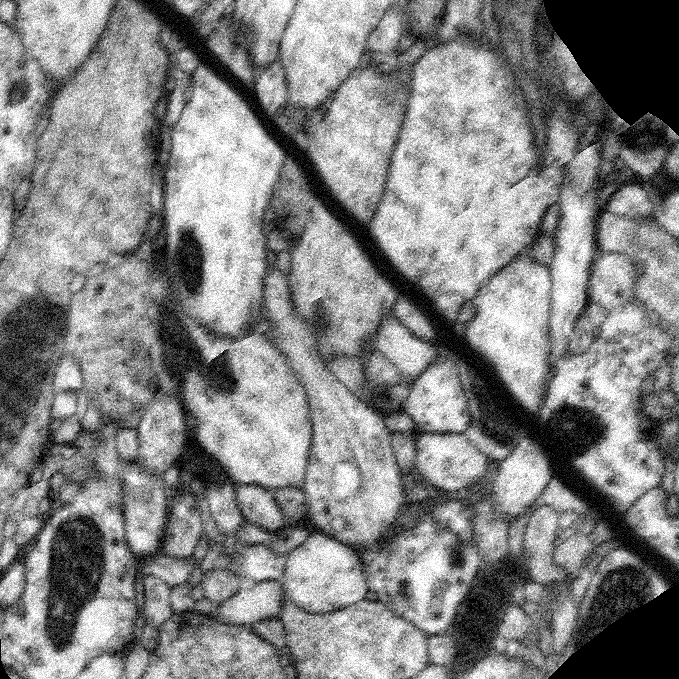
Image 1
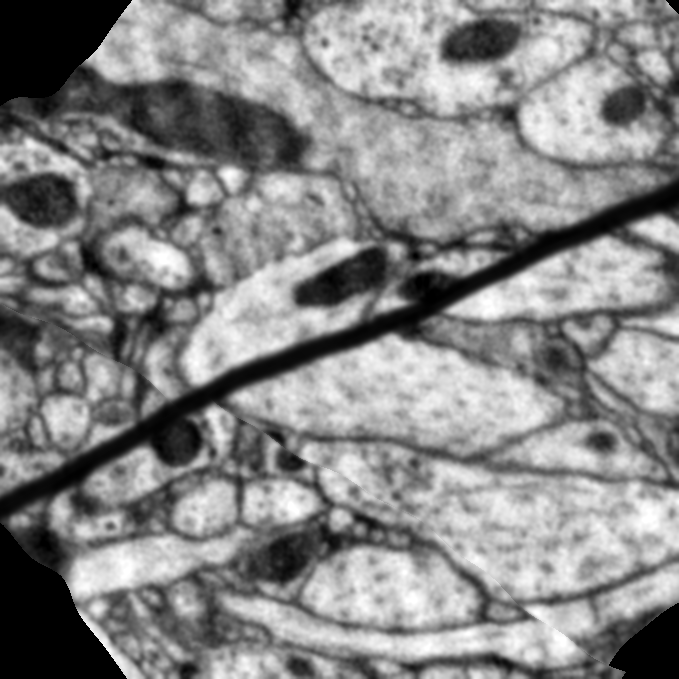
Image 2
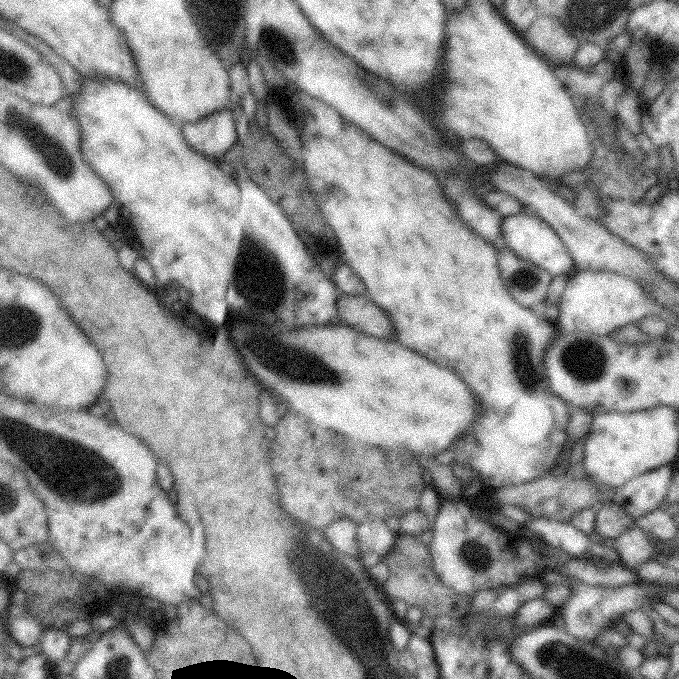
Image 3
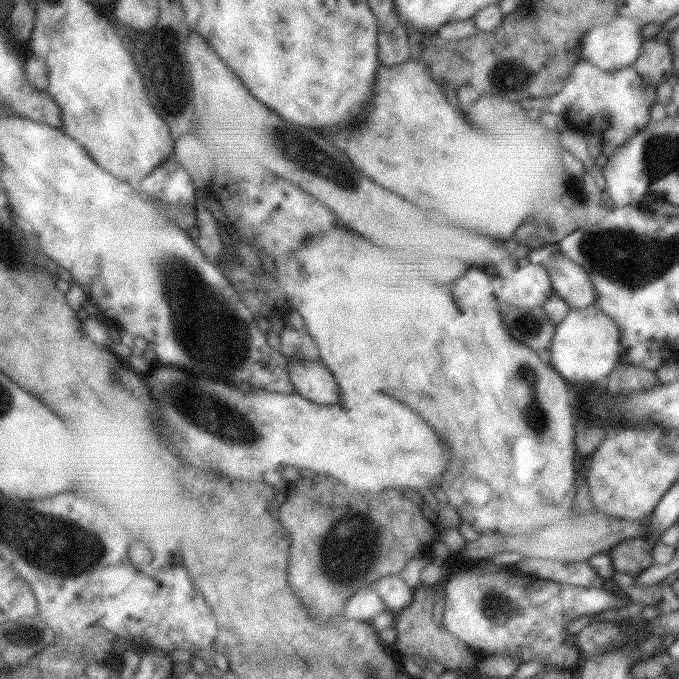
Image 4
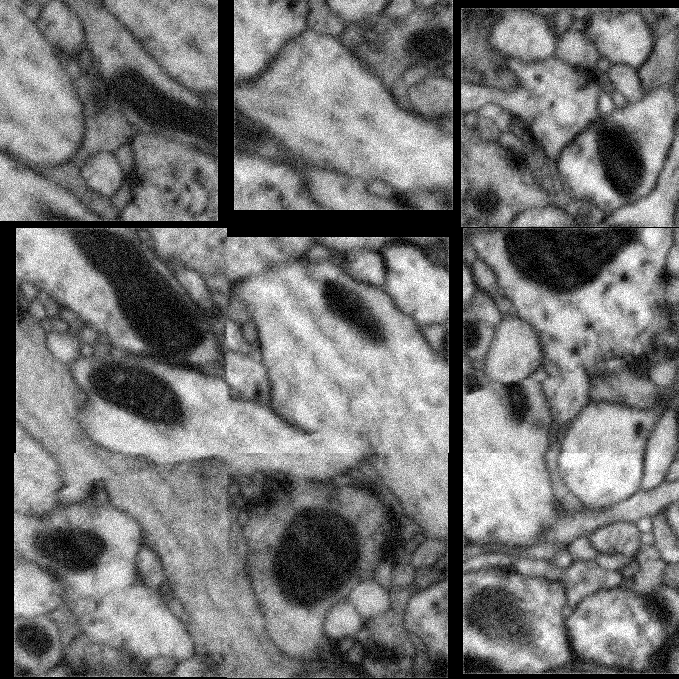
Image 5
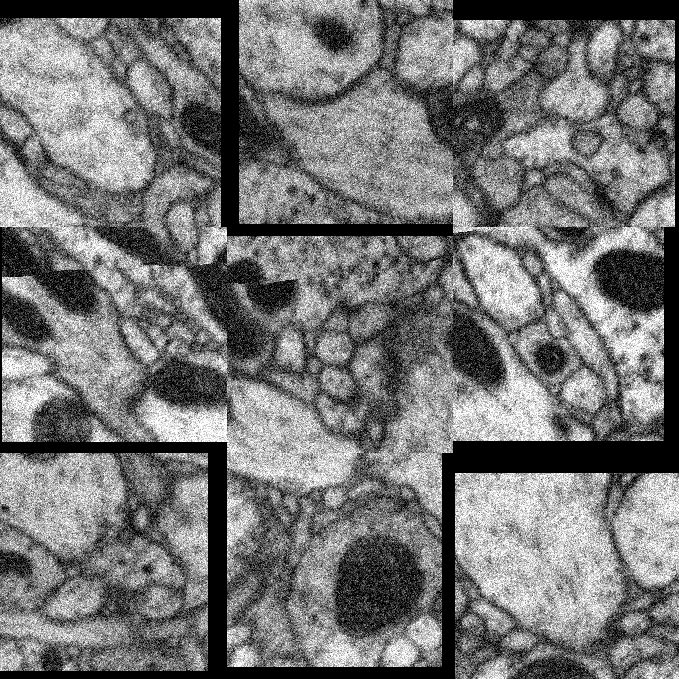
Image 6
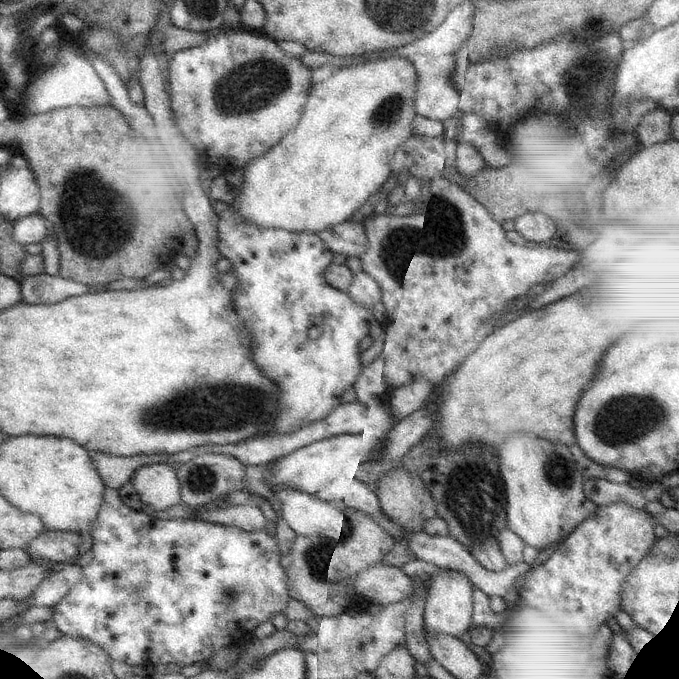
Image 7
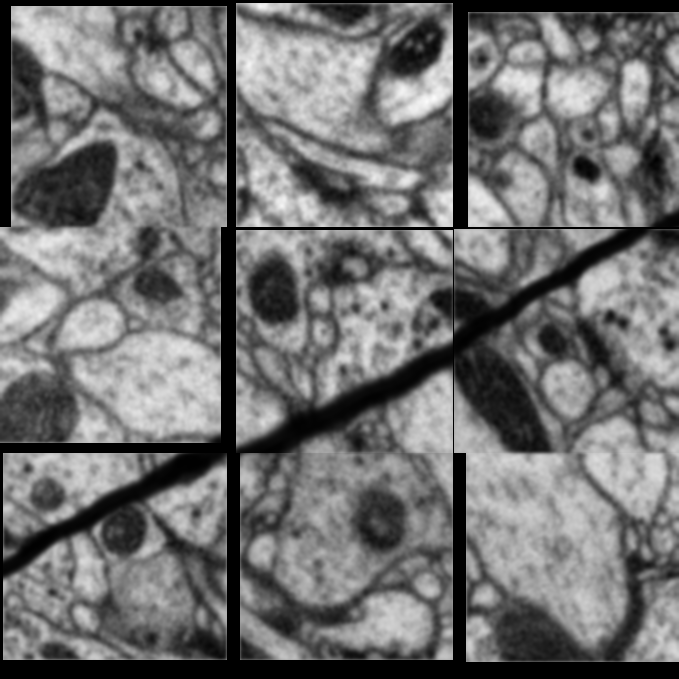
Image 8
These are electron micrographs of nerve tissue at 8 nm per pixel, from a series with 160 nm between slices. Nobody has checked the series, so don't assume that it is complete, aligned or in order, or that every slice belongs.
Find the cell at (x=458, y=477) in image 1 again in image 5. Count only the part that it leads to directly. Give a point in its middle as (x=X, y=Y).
(x=516, y=353)

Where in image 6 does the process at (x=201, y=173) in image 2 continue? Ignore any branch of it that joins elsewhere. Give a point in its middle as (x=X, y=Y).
(x=427, y=632)

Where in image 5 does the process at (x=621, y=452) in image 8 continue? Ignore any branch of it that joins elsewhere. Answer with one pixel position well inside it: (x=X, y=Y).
(x=602, y=458)

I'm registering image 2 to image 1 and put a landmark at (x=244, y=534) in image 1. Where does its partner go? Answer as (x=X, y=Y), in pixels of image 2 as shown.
(x=131, y=378)

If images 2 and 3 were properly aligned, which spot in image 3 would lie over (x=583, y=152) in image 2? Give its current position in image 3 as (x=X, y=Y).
(x=61, y=324)

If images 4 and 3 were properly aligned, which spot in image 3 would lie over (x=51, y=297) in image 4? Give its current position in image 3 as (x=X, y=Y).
(x=94, y=226)

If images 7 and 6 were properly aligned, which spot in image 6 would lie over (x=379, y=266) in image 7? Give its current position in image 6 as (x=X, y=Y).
(x=303, y=334)

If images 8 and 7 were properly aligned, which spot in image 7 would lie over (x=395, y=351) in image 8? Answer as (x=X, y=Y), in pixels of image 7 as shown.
(x=308, y=333)

